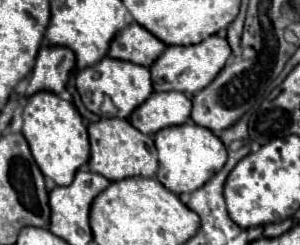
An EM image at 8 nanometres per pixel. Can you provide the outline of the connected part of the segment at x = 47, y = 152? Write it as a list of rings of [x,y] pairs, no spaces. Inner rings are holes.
[[[38,91],[26,99],[22,117],[24,117],[22,135],[26,137],[40,171],[56,185],[70,185],[74,173],[88,161],[90,155],[88,133],[76,107],[66,99],[60,99],[56,93]]]

